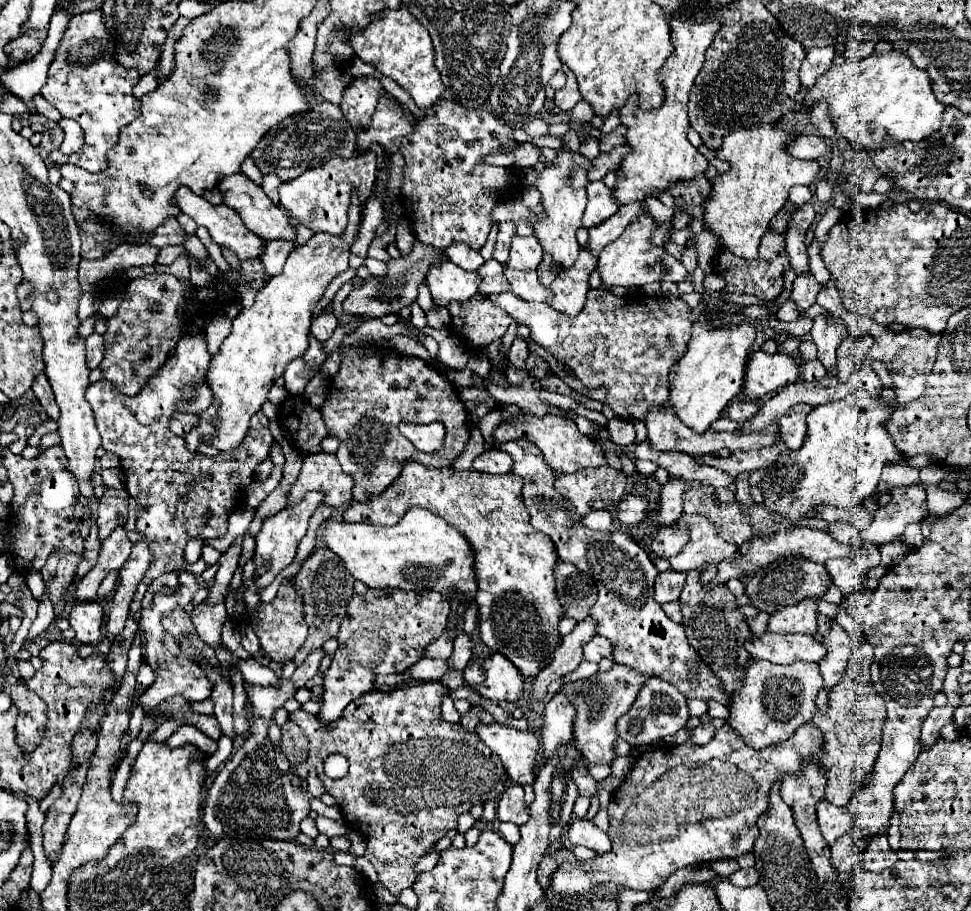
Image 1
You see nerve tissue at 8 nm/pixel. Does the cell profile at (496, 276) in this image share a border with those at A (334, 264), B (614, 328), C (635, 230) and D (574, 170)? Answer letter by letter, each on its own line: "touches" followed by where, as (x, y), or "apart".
A: apart
B: touches (498, 293)
C: apart
D: apart

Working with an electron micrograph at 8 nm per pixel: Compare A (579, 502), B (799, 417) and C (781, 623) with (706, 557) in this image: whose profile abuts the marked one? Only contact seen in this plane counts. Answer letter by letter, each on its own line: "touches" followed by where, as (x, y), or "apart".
A: apart
B: apart
C: apart

